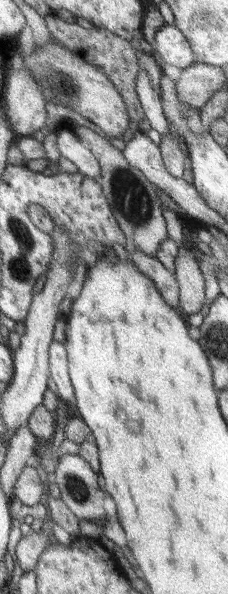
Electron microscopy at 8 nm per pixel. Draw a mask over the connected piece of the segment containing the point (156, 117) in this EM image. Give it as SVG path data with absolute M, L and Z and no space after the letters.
M138 62L138 72L136 75L135 91L143 110L145 119L149 121L150 129L159 133L160 137L169 135L169 126L166 124L165 116L162 112L160 97L151 86L151 79Z

